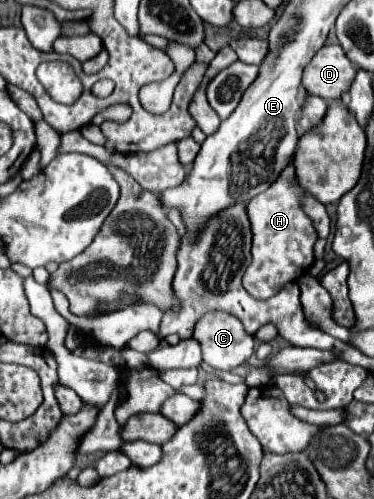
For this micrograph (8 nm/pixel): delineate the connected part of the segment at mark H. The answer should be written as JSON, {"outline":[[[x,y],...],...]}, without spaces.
{"outline":[[[292,163],[280,173],[278,181],[246,205],[252,223],[252,263],[244,273],[242,285],[254,299],[274,297],[286,283],[302,277],[314,263],[314,241],[318,239],[312,221],[300,207],[300,187],[294,183]]]}

